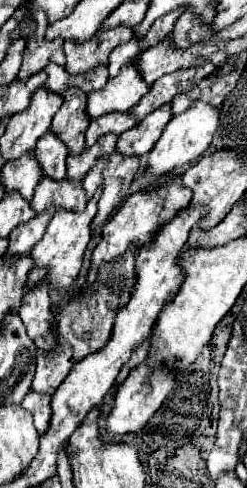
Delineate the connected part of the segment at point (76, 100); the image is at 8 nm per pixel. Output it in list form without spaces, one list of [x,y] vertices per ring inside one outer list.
[[[69,89],[63,95],[63,105],[53,117],[51,133],[57,135],[69,149],[69,155],[79,155],[85,149],[85,131],[89,127],[89,119],[85,115],[85,99],[83,91]]]

